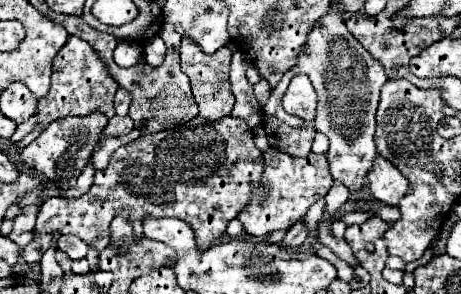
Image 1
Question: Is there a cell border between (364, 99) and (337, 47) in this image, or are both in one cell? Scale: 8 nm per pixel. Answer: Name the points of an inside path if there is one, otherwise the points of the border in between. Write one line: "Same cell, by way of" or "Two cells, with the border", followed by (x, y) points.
Same cell, by way of (344, 74)

